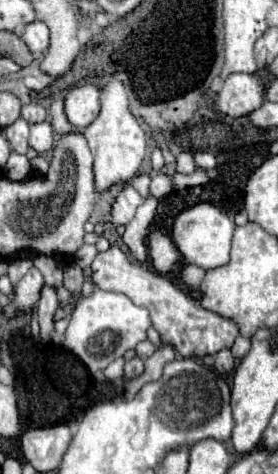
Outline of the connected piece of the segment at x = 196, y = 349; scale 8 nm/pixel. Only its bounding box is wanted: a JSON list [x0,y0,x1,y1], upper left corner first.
[93,246,239,358]

